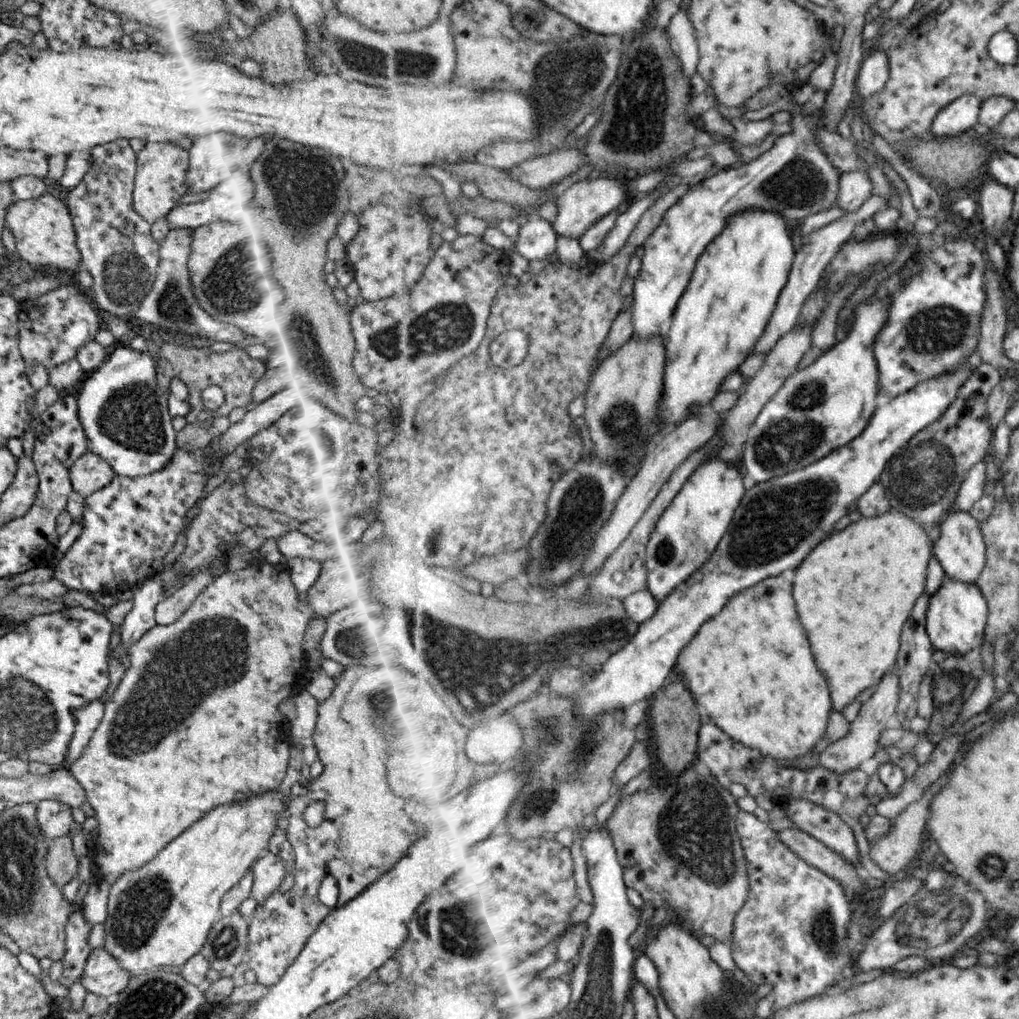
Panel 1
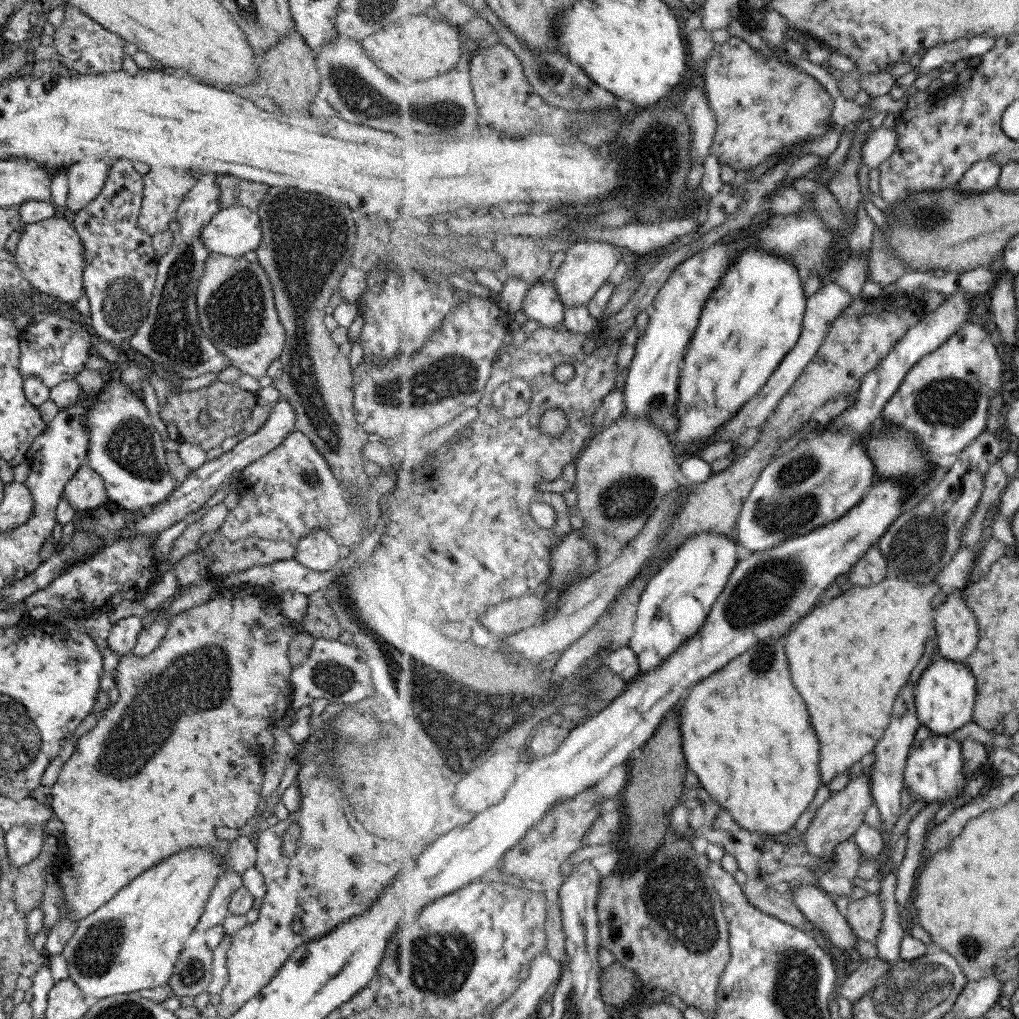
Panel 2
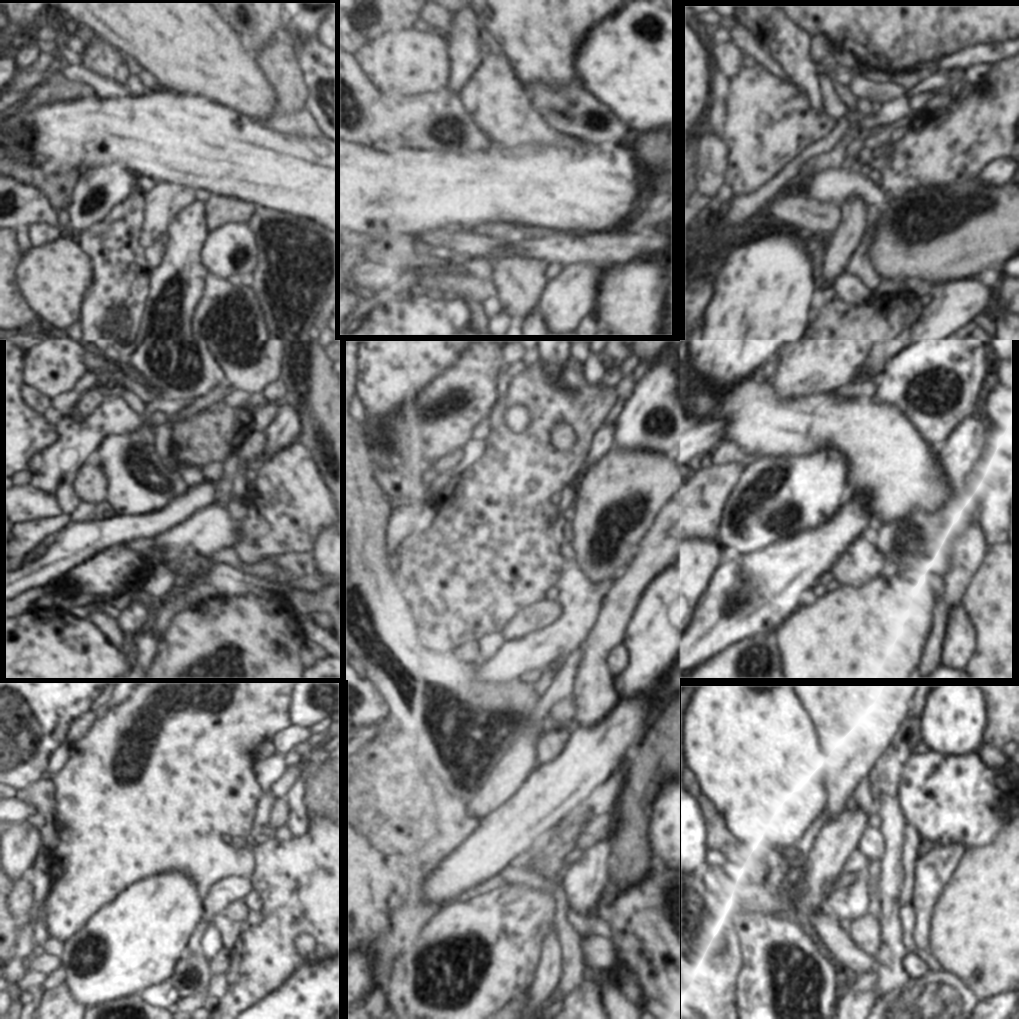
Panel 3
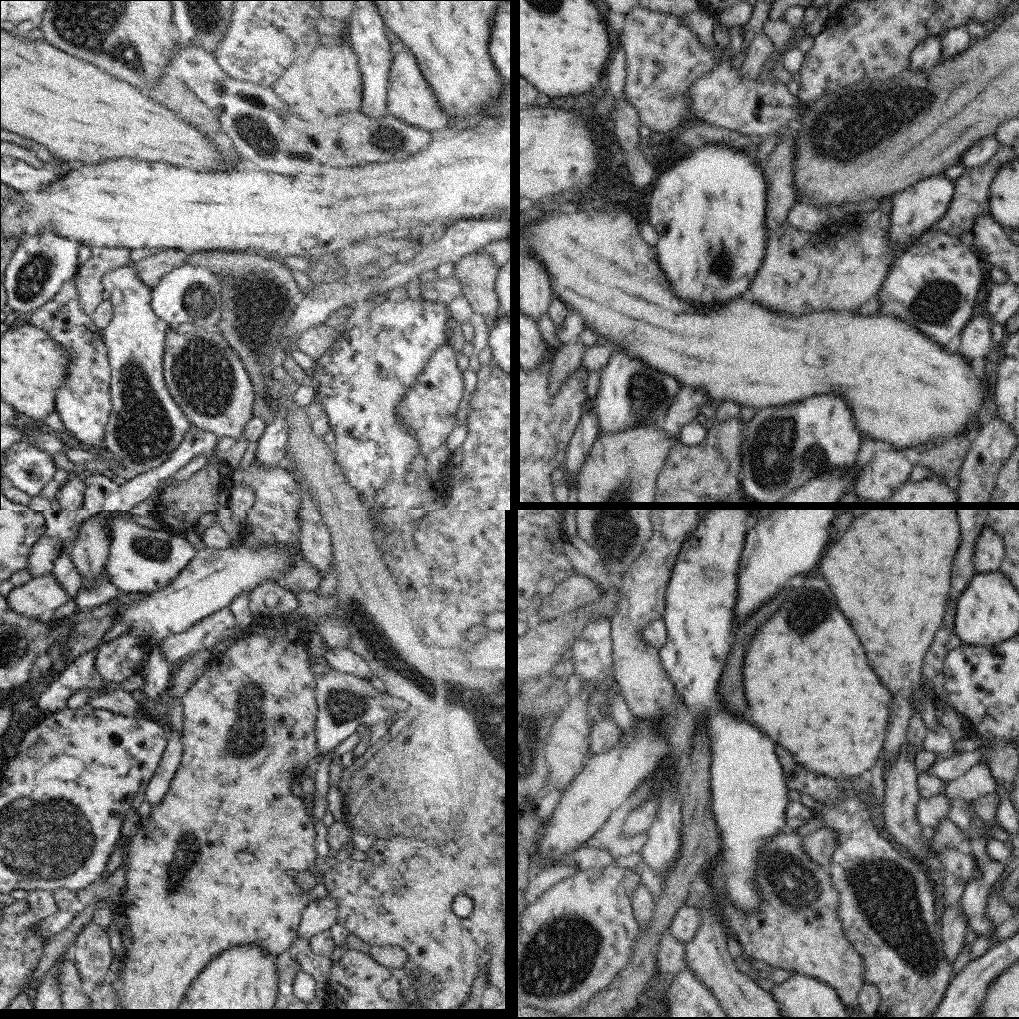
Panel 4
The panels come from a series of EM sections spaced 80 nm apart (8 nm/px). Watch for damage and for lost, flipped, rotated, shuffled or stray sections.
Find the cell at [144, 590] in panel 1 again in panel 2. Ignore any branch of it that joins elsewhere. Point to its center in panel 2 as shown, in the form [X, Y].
[121, 639]

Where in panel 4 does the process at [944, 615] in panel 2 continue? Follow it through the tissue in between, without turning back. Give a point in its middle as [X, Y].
[991, 551]

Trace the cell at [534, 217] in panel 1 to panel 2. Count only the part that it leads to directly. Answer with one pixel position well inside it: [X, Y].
[544, 303]

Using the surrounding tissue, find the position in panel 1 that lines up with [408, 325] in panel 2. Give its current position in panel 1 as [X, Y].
[404, 278]

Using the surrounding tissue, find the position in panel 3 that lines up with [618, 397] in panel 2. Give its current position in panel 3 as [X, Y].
[623, 409]

